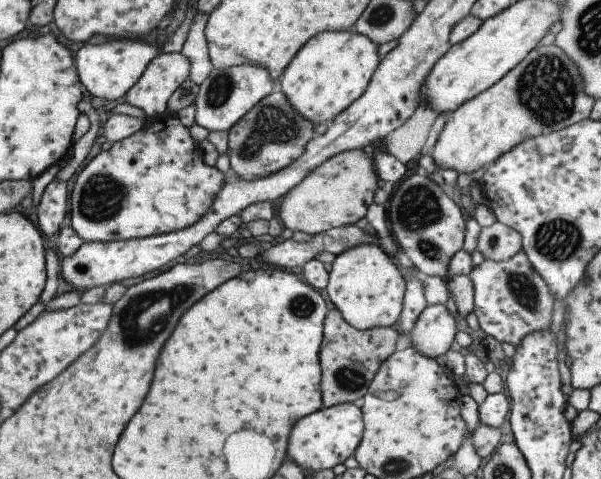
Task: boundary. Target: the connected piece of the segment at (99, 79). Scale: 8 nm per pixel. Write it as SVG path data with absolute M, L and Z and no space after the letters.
M183 20L177 29L166 36L165 42L160 48L154 43L143 42L139 39L106 39L101 44L89 44L85 42L75 52L74 65L79 82L86 96L98 96L105 100L117 100L121 98L135 84L141 76L147 63L157 54L180 52L185 41L187 28L191 20Z

